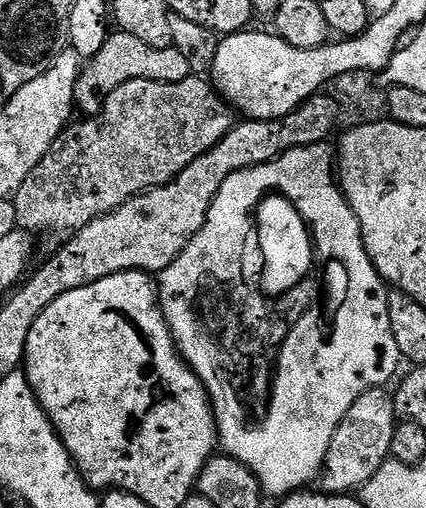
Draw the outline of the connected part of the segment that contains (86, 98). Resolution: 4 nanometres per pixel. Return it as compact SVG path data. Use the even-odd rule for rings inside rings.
M112 31L107 37L105 46L101 46L101 50L97 50L95 56L90 57L82 65L79 81L75 87L75 107L82 113L84 117L90 118L99 115L107 104L109 94L113 94L113 90L117 90L125 82L130 80L156 80L157 82L185 82L185 78L193 75L191 67L187 59L181 55L181 50L169 47L165 50L157 50L153 46L145 46L145 42L141 42L141 38L133 38L133 34Z

